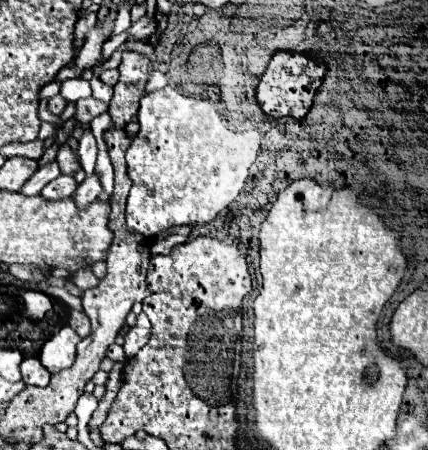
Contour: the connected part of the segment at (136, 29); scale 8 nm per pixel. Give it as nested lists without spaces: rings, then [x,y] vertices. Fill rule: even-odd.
[[[143,16],[137,24],[133,24],[129,28],[129,36],[141,40],[145,36],[151,36],[155,30],[157,30],[157,20],[155,18],[149,18],[149,16]]]

